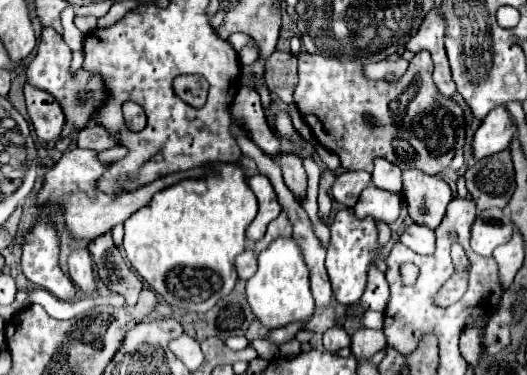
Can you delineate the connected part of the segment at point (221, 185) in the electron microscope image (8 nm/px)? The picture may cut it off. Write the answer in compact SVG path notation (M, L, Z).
M210 164L216 168L208 178L186 178L154 194L148 206L134 212L124 222L124 250L136 272L160 294L164 302L186 312L208 312L220 298L228 296L238 280L234 258L244 250L246 226L258 212L256 196L250 190L246 176L236 164Z

